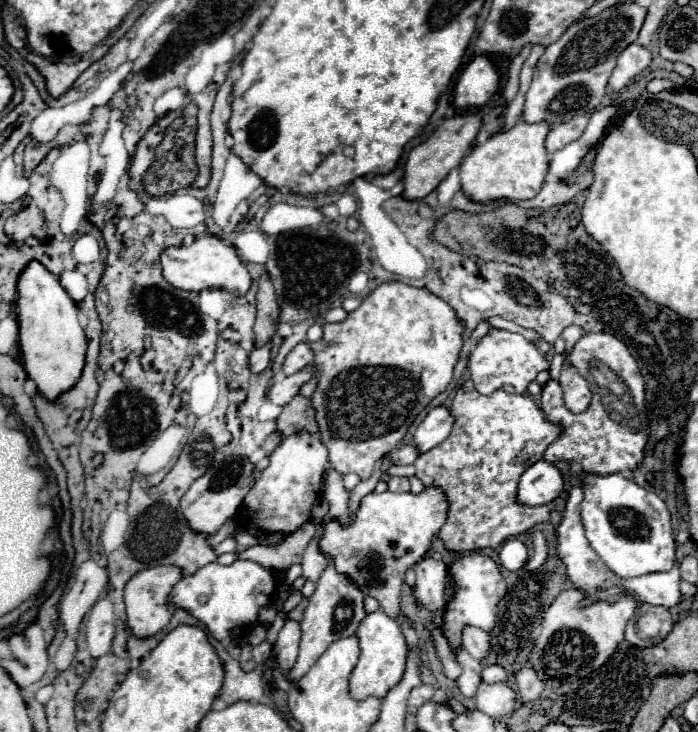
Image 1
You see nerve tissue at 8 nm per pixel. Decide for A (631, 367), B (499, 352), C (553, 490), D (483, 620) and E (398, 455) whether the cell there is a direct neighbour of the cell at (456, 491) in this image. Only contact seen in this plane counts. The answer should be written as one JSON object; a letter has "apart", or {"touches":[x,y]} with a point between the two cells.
{"A":{"touches":[551,422]},"B":{"touches":[493,391]},"C":{"touches":[517,487]},"D":{"touches":[468,552]},"E":{"touches":[404,464]}}

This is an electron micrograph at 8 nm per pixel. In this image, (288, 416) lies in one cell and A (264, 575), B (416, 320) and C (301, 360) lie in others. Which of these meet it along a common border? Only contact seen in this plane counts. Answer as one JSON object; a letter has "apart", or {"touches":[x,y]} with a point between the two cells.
{"A":"apart","B":{"touches":[314,414]},"C":"apart"}

